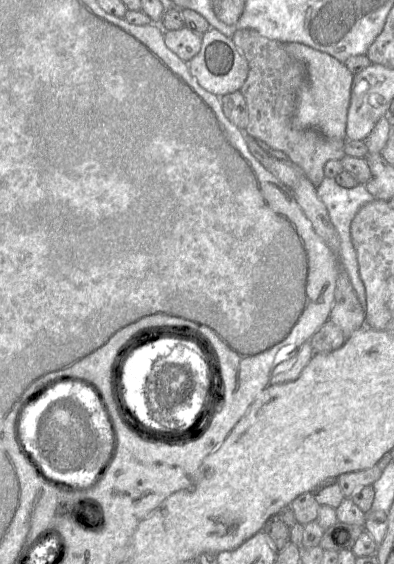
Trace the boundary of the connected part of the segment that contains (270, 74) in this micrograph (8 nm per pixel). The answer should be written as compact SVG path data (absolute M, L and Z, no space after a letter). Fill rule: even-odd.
M253 29L237 30L232 41L245 56L249 67L248 76L240 90L249 116L248 125L242 131L284 152L317 188L325 178L325 164L329 160L341 160L346 156L345 140L331 139L317 130L301 130L294 126L297 93L307 78L305 65L286 51L284 43L268 39Z

